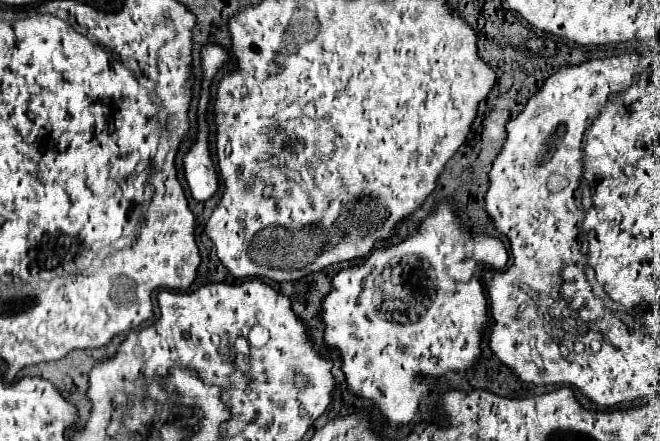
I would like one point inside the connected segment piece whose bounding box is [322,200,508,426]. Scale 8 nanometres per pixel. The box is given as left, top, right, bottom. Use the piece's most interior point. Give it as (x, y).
(409, 313)

